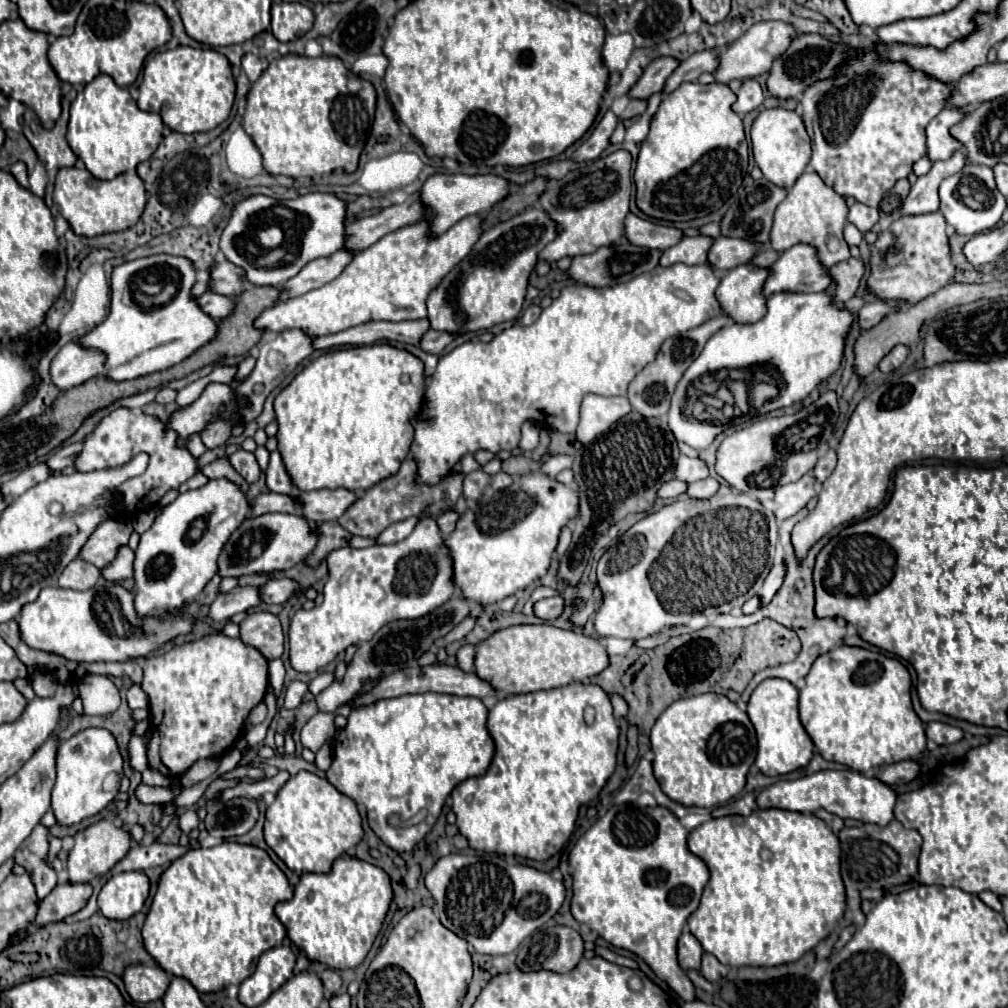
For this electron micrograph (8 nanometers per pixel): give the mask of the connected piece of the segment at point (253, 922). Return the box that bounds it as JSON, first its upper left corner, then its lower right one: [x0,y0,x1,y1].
[142,842,292,992]

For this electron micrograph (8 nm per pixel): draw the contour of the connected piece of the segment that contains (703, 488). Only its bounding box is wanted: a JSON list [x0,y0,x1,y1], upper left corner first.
[686,478,720,498]

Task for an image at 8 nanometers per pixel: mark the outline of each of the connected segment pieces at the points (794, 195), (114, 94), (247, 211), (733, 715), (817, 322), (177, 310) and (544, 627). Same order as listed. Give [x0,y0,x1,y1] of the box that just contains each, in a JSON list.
[[770,172,850,266],[66,74,164,180],[220,194,346,286],[650,694,756,806],[668,292,856,450],[78,254,218,380],[474,624,608,696]]

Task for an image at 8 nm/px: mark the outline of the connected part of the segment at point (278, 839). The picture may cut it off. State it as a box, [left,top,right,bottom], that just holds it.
[264,772,362,874]

